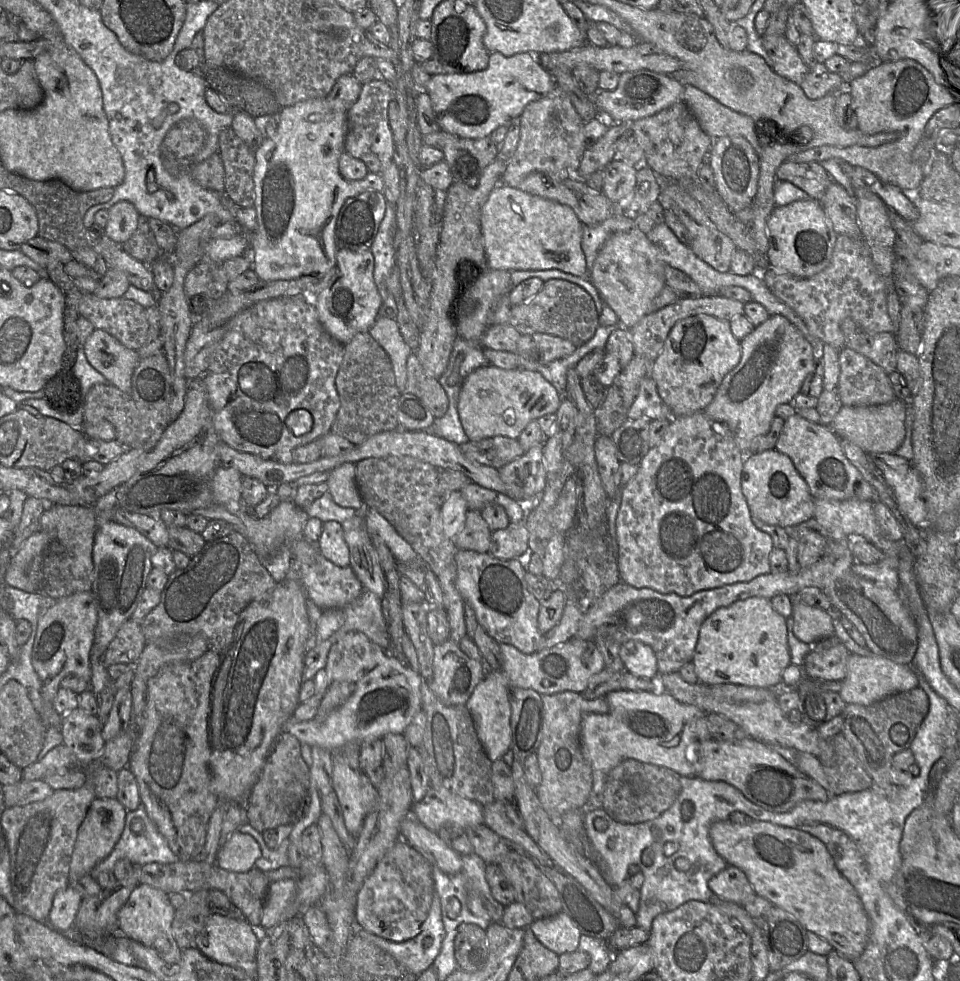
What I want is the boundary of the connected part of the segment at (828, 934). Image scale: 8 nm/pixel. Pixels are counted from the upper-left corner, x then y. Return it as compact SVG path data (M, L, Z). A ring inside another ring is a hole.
M729 820L712 823L709 838L716 853L745 874L757 896L791 914L849 961L863 953L870 935L869 917L857 892L838 871L819 839L768 822L739 825Z

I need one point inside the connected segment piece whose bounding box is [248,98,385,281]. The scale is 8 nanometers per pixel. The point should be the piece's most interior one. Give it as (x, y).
(299, 191)

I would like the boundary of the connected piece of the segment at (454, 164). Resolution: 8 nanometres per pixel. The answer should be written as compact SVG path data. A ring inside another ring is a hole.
M444 131L422 136L424 145L433 146L444 153L454 182L477 186L484 169L498 157L498 145L490 136L462 138Z

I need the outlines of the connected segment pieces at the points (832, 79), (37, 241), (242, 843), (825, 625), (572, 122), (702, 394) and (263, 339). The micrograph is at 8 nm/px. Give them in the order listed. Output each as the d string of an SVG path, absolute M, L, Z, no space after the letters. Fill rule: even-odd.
M820 62L809 66L807 75L799 85L811 100L823 98L832 92L839 92L846 88L842 76L829 71L825 63Z
M40 236L24 243L19 251L45 268L50 264L65 265L73 260L72 253L66 246Z
M234 831L219 849L216 864L228 871L247 872L261 854L260 845L251 835Z
M792 597L792 605L792 630L799 641L812 646L834 636L832 617L829 612L810 607L794 597Z
M557 86L547 95L527 104L521 114L519 143L514 155L506 163L501 182L517 187L533 172L543 173L553 181L578 178L578 169L587 148L584 124L570 98Z
M700 314L679 320L672 327L663 350L651 364L649 376L656 382L661 399L674 416L683 417L703 412L723 378L740 359L740 341L732 334L729 321Z
M282 296L262 300L240 311L225 324L225 333L212 354L211 362L202 376L207 391L208 401L212 410L214 429L220 441L232 448L246 453L251 453L263 459L272 459L280 449L290 449L308 444L319 439L331 431L333 422L340 408L340 398L336 388L335 379L344 355L344 344L335 339L321 323L314 300L310 296ZM296 409L306 409L313 417L312 428L309 432L296 436L287 426L287 416Z

